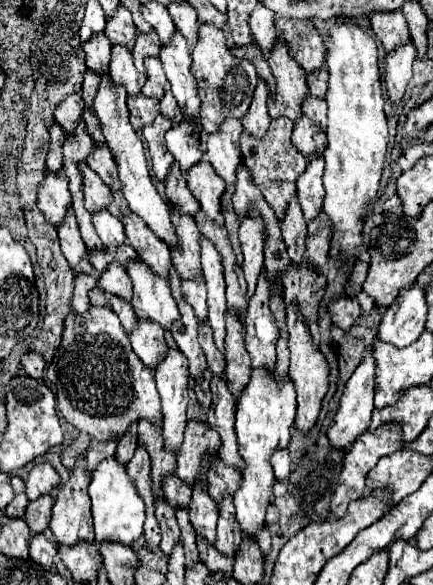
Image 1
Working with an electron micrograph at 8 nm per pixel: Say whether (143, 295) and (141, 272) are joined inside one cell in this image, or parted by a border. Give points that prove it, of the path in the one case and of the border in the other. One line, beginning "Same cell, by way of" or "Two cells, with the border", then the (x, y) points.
Same cell, by way of (143, 284)

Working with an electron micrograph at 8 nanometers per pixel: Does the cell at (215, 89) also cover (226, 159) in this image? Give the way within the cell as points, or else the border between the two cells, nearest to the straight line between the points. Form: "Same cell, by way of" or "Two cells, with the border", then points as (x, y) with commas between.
Two cells, with the border (205, 135), (215, 133), (219, 129), (219, 126), (223, 124), (223, 122), (227, 120), (228, 117), (235, 117), (236, 119), (242, 120)

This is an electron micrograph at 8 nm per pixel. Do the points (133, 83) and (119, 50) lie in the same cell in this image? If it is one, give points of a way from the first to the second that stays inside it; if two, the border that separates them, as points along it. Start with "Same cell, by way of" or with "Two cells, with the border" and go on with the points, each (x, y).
Same cell, by way of (129, 70)

